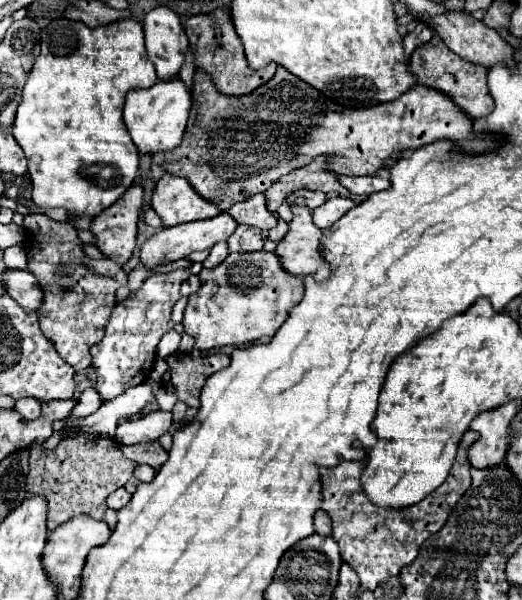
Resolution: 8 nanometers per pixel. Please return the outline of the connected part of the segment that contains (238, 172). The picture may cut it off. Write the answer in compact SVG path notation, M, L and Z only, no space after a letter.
M279 66L269 84L263 84L261 88L257 88L257 92L239 98L221 96L213 88L213 84L209 84L209 76L201 76L199 72L195 72L191 96L193 108L185 130L185 140L181 142L181 148L173 152L151 156L151 180L157 182L165 172L171 176L183 176L201 198L215 204L221 212L227 212L227 208L231 208L233 204L245 202L269 188L269 146L285 146L285 142L287 146L291 146L291 152L299 156L327 156L329 172L345 176L371 176L383 168L383 162L393 152L415 150L437 140L453 140L465 154L481 154L497 144L491 136L475 134L471 118L467 118L445 94L425 86L413 86L397 100L385 104L367 108L345 108L331 100L317 100L315 88L307 86L303 80Z

